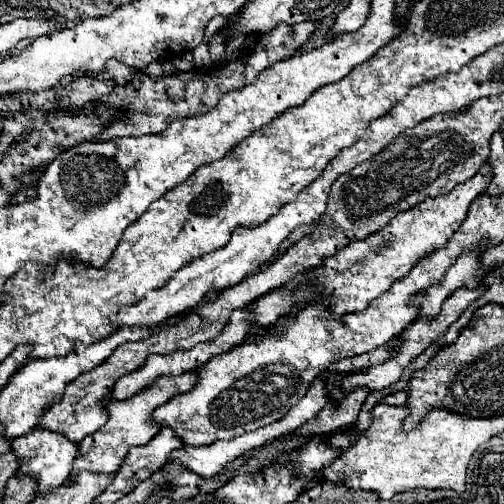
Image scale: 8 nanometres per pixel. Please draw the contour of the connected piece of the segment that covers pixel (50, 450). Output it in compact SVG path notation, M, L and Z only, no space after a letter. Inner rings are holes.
M34 428L26 436L14 438L12 440L12 450L22 462L22 466L18 470L18 476L26 476L26 474L36 476L38 478L38 490L36 492L48 492L48 490L58 488L60 484L64 484L68 480L72 462L78 456L78 442L72 442L66 436L58 434L58 432L48 432L48 430L42 430L42 428Z

